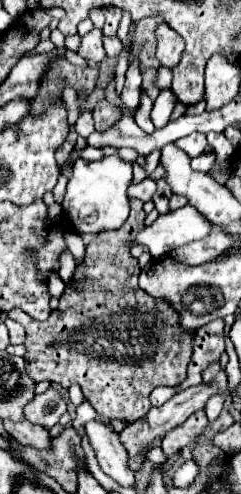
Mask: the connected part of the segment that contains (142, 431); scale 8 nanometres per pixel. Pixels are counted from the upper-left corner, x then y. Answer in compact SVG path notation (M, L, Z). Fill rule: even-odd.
M209 384L191 386L191 388L187 388L187 390L179 392L179 394L175 394L175 396L173 396L169 402L165 402L163 406L151 408L151 410L147 412L147 416L143 416L143 420L137 420L137 422L131 422L129 426L125 426L125 428L119 432L119 440L121 440L121 444L125 446L127 454L129 454L129 466L131 466L133 470L137 470L137 468L141 466L143 458L145 458L145 456L143 456L145 450L147 450L147 448L153 448L153 446L159 446L161 440L163 440L163 436L165 436L169 430L173 430L173 428L177 428L179 424L183 424L183 422L187 420L187 416L191 416L193 412L201 410L203 404L207 402L207 398L213 396L213 394L217 394L217 388L215 388L215 386L209 386Z

